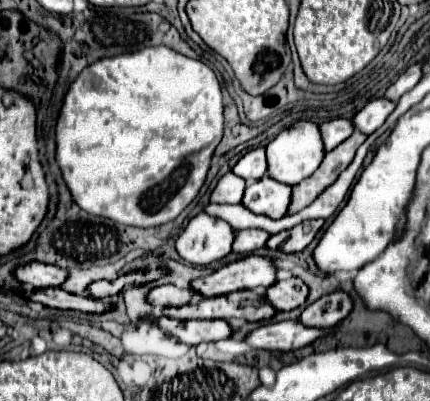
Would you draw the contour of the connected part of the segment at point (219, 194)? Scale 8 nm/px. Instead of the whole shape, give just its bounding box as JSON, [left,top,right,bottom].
[210,171,246,203]

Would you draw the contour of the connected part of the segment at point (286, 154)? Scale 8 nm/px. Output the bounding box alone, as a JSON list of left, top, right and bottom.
[266,121,326,185]

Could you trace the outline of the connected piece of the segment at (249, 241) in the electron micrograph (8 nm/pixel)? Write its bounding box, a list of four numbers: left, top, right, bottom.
[234,229,270,253]

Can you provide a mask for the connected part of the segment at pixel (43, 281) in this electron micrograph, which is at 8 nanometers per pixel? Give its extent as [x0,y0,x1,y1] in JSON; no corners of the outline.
[14,261,68,289]

